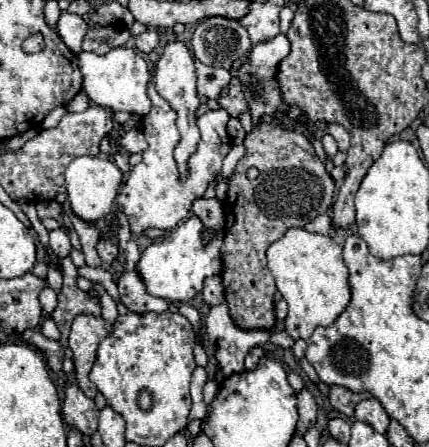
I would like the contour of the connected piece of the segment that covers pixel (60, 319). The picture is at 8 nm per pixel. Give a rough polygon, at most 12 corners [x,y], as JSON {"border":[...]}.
{"border":[[61,259],[63,287],[51,317],[61,331],[65,359],[73,319],[81,313],[99,317],[99,299],[77,287],[77,267]]}

